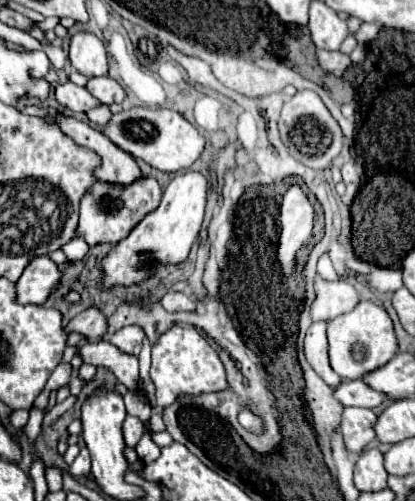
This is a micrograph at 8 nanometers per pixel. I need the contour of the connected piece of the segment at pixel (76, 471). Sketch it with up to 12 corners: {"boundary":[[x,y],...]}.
{"boundary":[[86,447],[68,467],[74,477],[88,477],[90,471],[90,453]]}

